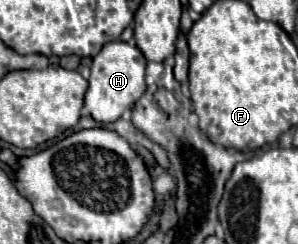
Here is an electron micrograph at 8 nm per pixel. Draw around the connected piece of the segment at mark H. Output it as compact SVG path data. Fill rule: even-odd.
M122 40L104 44L104 48L94 56L92 76L88 80L90 86L84 96L84 104L96 122L102 122L102 124L116 122L126 110L134 108L138 98L146 92L144 68L146 68L146 58L134 44L128 44Z

